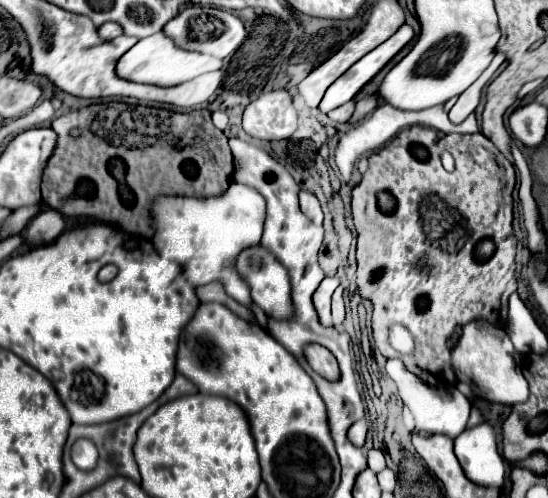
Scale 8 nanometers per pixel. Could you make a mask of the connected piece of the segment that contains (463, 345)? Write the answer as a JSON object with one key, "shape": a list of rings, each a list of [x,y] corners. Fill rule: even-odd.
{"shape":[[[474,320],[470,324],[466,324],[462,328],[462,336],[456,344],[456,348],[452,350],[452,366],[454,366],[454,372],[458,376],[460,382],[468,382],[484,400],[490,400],[490,402],[498,402],[498,404],[508,404],[508,406],[514,406],[514,404],[520,404],[520,402],[526,402],[528,400],[528,382],[516,362],[516,348],[514,344],[508,340],[508,334],[484,320]]]}

